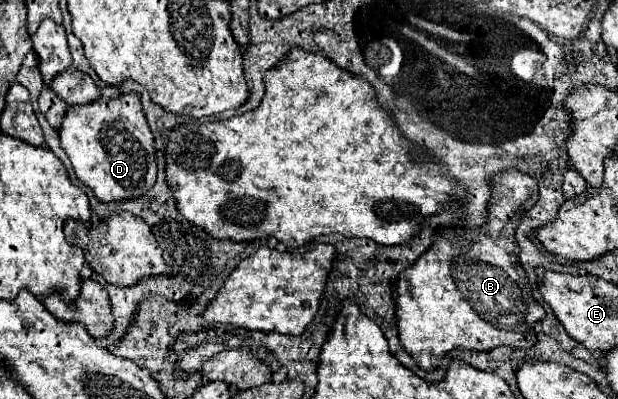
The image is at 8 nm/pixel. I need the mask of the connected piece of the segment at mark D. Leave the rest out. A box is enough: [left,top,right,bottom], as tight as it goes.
[59,90,155,202]

